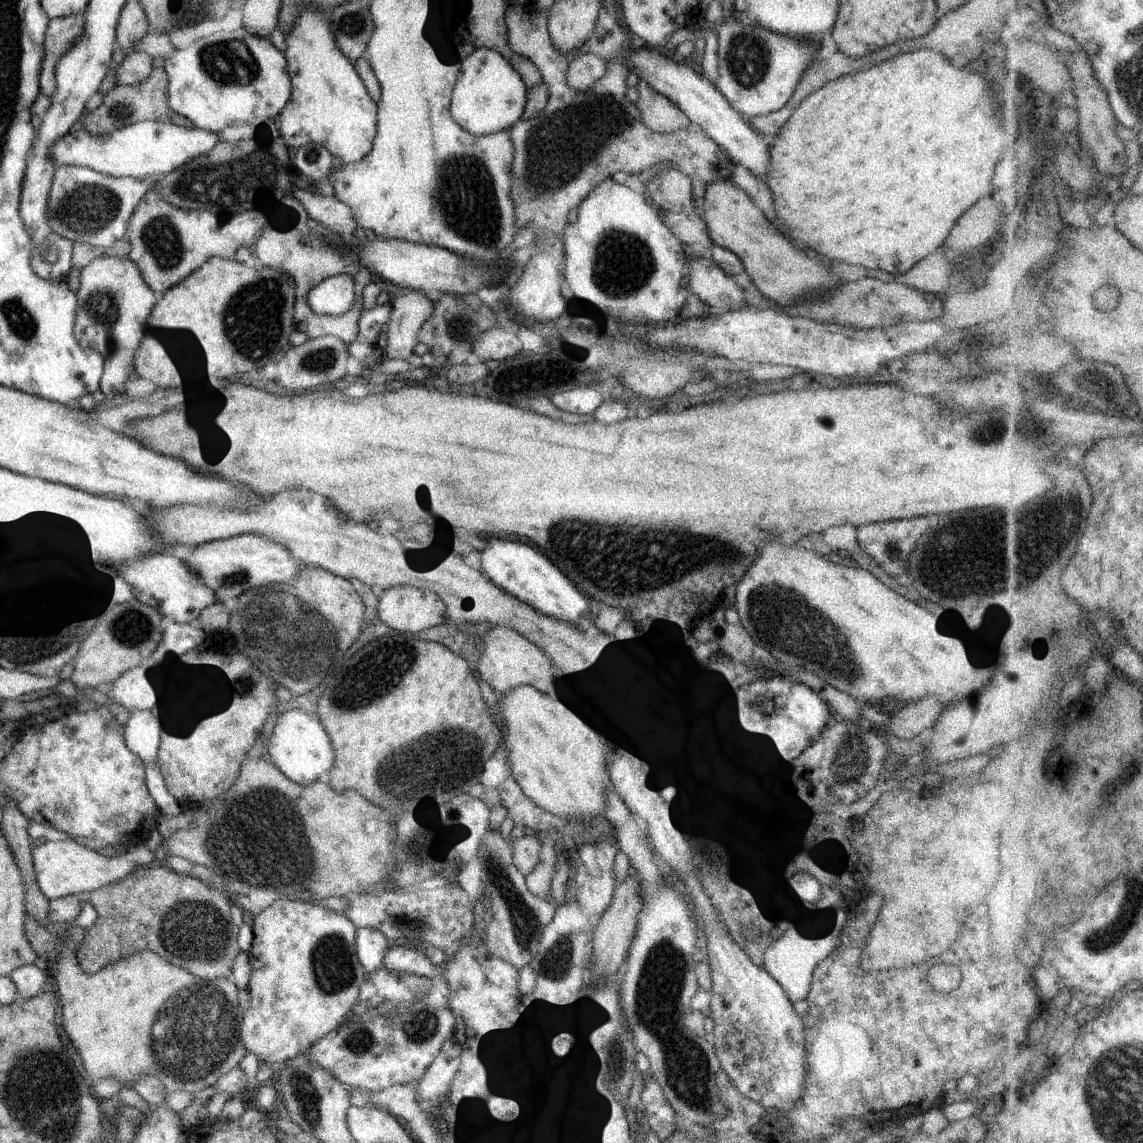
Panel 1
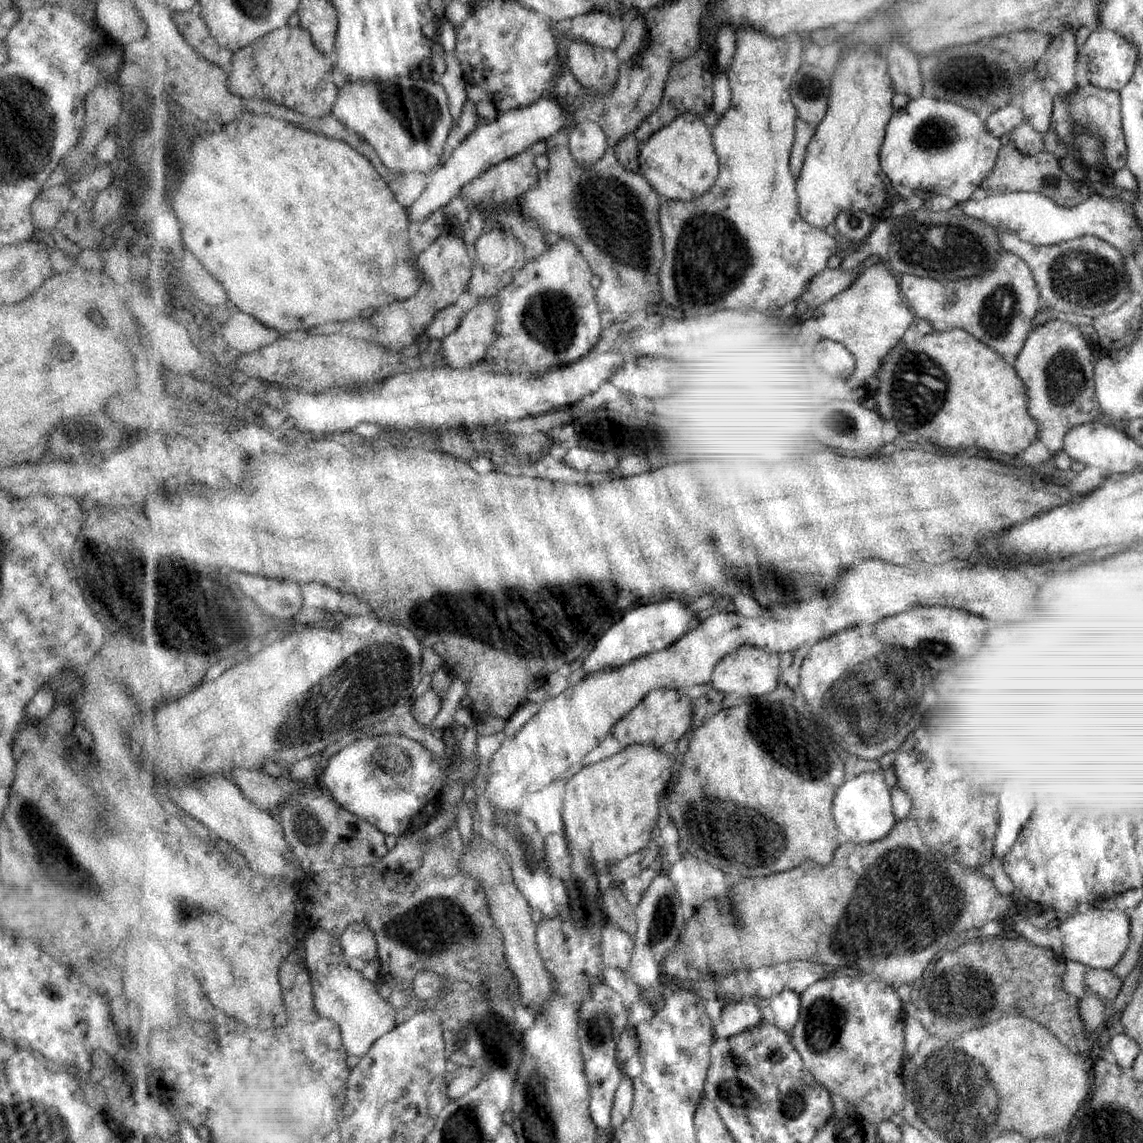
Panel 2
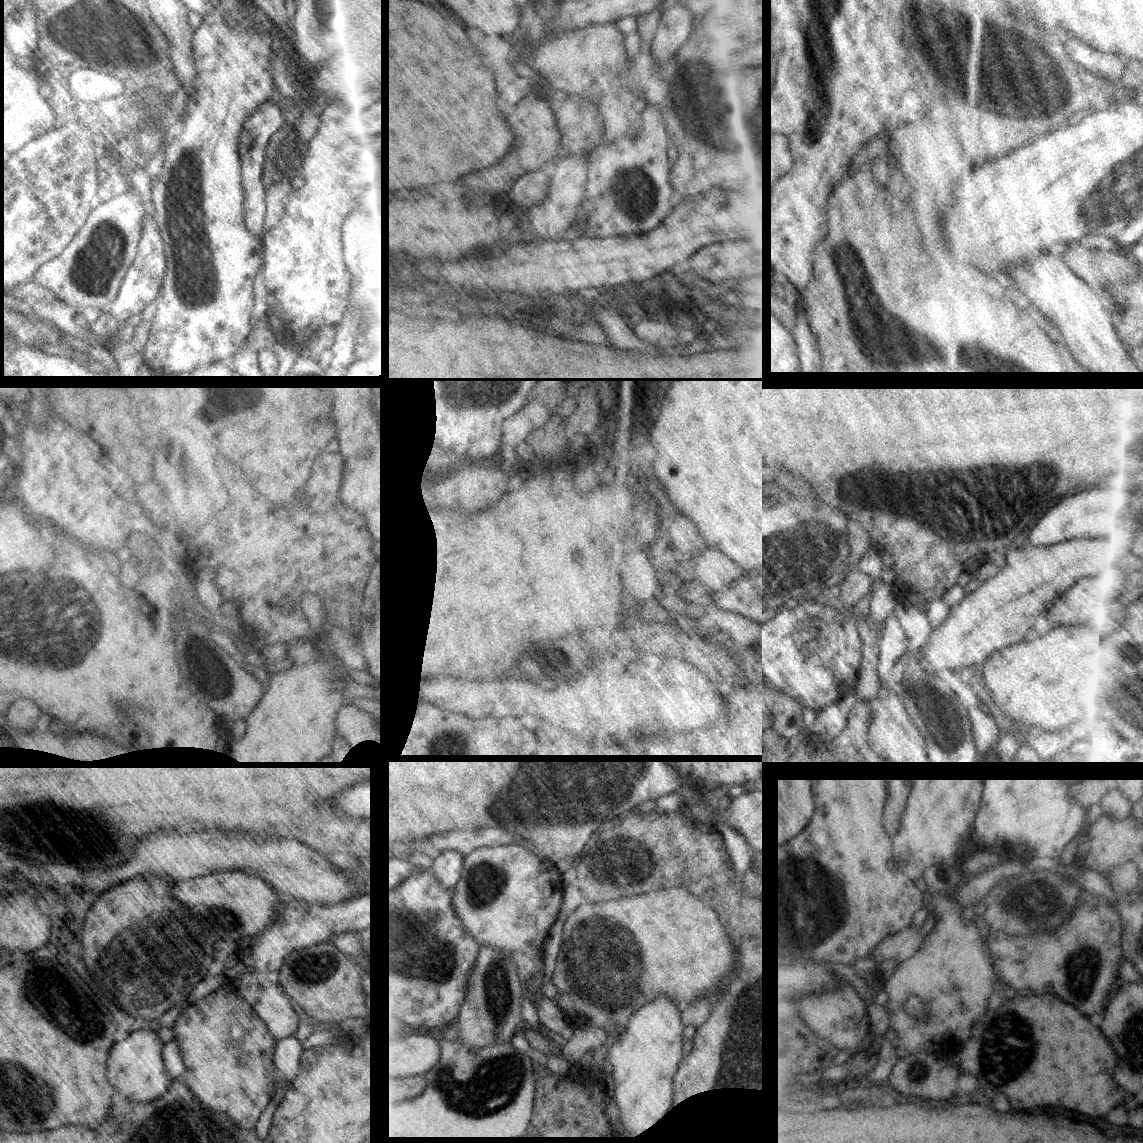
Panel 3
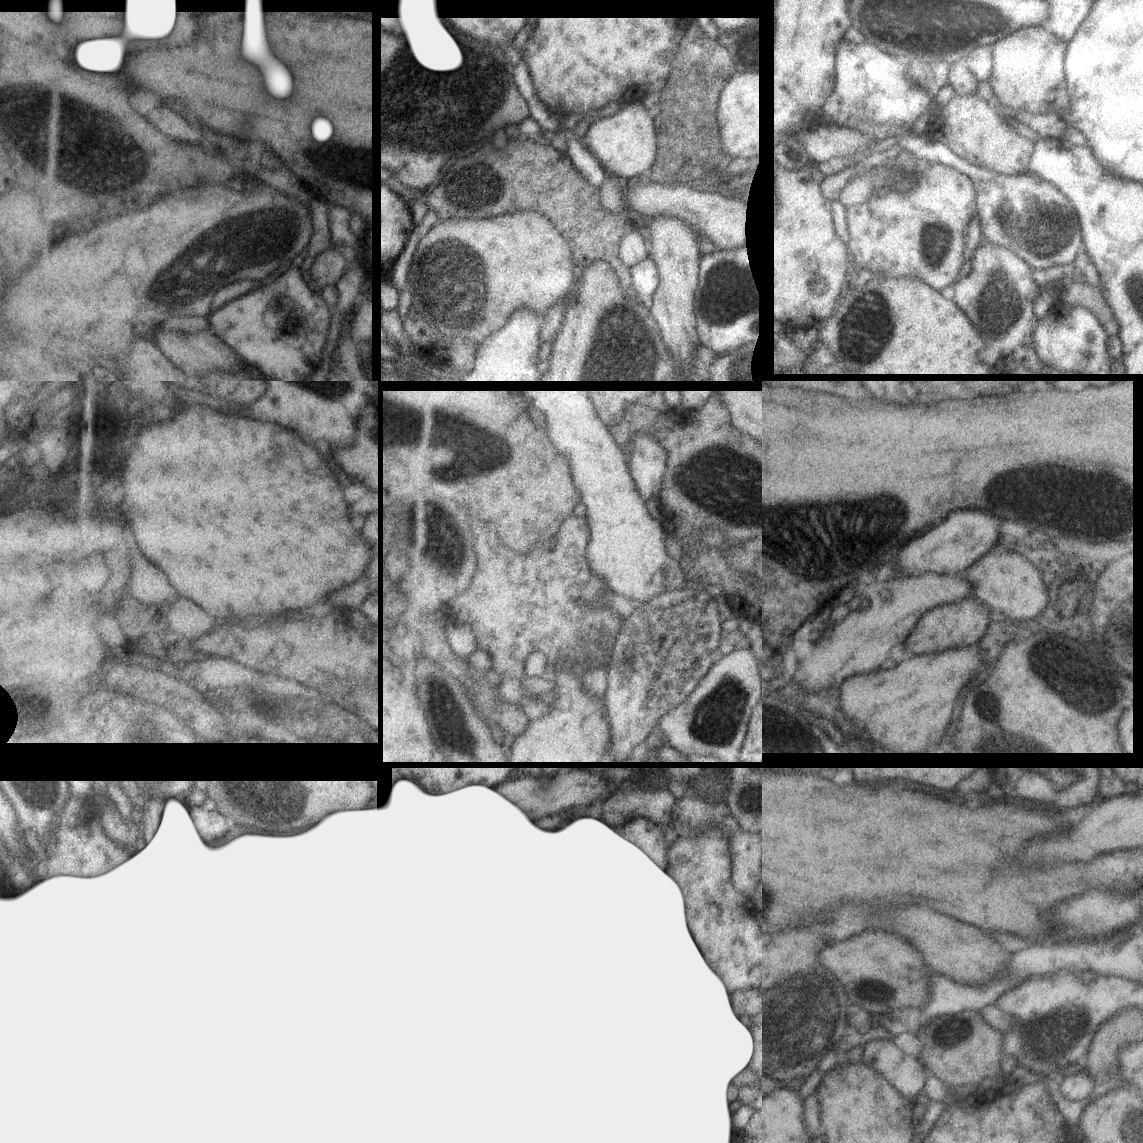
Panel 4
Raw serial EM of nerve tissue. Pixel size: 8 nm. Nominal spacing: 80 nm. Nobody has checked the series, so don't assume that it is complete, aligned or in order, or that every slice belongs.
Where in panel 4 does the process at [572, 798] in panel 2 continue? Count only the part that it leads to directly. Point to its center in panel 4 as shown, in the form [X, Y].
[907, 709]

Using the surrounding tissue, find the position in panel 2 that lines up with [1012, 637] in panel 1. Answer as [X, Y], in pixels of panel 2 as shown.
[147, 692]

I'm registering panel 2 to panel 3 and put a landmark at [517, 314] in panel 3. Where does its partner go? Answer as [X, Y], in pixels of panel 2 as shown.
[448, 448]

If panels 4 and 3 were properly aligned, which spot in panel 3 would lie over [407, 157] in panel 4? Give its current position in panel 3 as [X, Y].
[556, 829]

